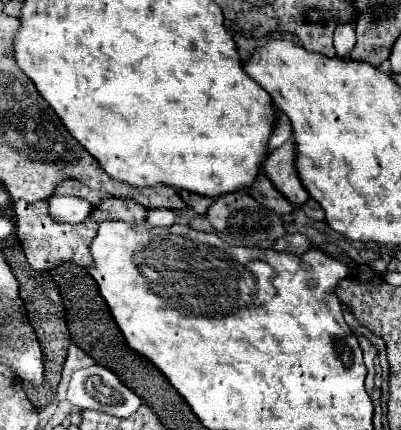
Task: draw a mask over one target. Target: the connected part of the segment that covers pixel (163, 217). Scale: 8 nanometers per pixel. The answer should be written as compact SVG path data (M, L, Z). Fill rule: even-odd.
M153 208L153 210L147 210L145 220L147 220L151 226L171 226L171 224L175 222L175 214L173 214L173 210Z

